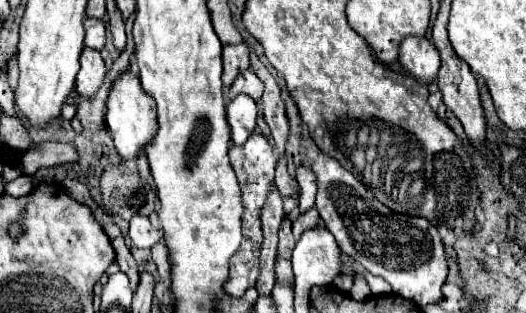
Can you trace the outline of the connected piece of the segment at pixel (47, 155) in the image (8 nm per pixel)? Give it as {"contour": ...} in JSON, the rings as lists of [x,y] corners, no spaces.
{"contour":[[[45,141],[45,143],[35,145],[23,155],[21,171],[25,175],[33,175],[41,167],[55,167],[61,163],[77,163],[77,161],[79,161],[79,153],[73,143]]]}

